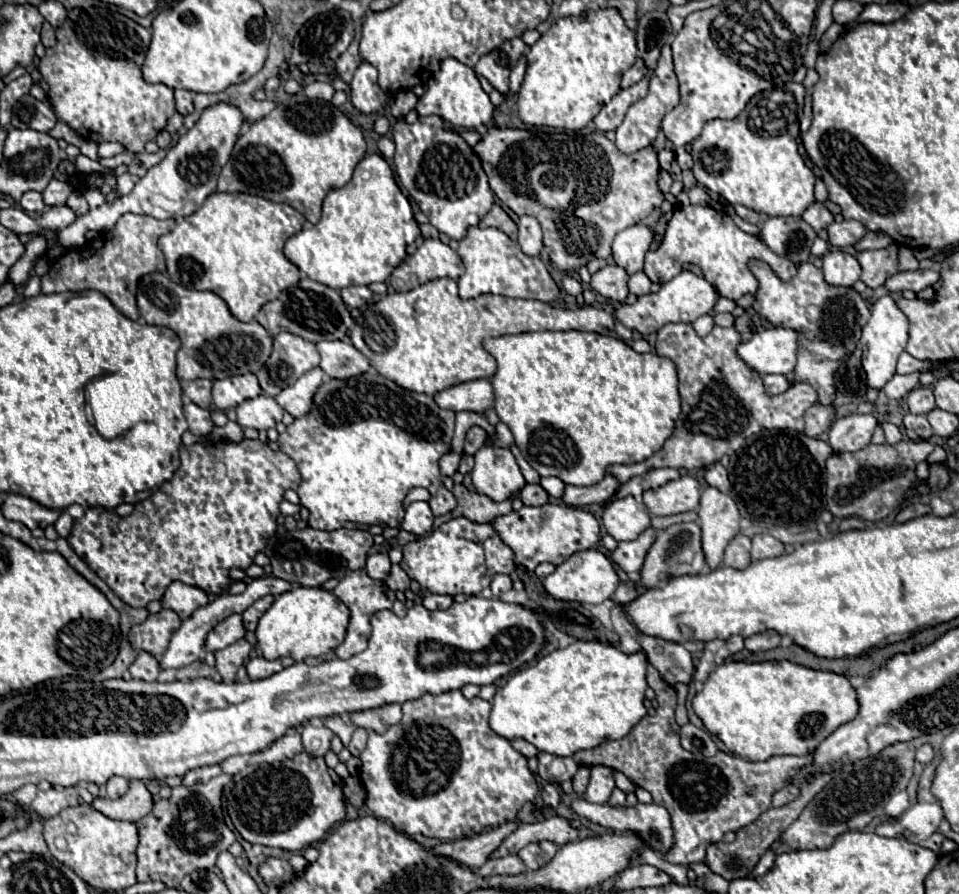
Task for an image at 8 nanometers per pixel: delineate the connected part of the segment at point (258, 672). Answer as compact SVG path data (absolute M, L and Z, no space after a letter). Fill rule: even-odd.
M254 657L254 659L250 659L246 663L246 671L248 671L248 677L256 681L256 679L266 679L266 677L282 671L284 667L288 667L292 663L294 661L290 657L286 657L286 659L274 659L274 661L266 661L264 657Z

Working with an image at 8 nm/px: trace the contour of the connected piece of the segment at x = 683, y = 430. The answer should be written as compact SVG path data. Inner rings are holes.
M668 323L660 327L656 339L656 353L670 359L678 369L678 389L682 399L682 413L676 419L674 433L662 449L636 465L612 465L608 475L614 475L620 485L636 475L644 475L656 467L710 467L720 457L732 455L742 447L744 439L762 429L794 429L804 431L804 411L816 403L816 391L806 383L796 383L786 393L770 397L764 391L762 377L754 373L734 353L740 335L734 327L714 327L704 339L696 335L688 323Z

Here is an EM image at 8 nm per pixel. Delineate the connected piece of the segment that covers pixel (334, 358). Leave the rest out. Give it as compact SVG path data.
M320 341L316 345L322 361L320 367L324 373L336 379L348 379L360 373L366 373L370 361L352 345L344 341Z

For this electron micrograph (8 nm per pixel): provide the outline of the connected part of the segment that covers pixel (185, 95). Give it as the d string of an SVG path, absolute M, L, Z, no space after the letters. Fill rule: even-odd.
M176 89L174 91L174 97L176 97L176 111L180 115L188 115L194 111L192 107L192 93L186 91L186 89Z

